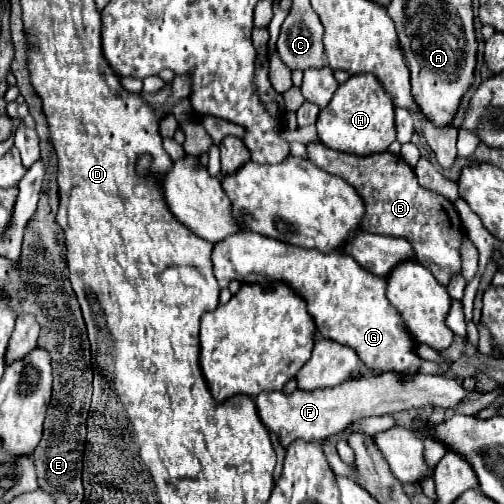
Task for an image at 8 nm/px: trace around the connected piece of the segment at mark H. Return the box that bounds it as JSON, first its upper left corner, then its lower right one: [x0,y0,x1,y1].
[317,74,395,156]

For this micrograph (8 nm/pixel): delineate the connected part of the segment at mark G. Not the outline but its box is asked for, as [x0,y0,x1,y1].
[213,232,421,378]

